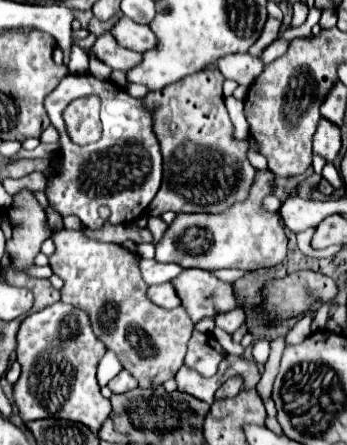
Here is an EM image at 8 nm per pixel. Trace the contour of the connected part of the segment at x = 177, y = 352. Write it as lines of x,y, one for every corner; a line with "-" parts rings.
54,230
50,236
56,244
56,252
50,256
50,268
64,280
62,300
76,304
90,314
92,328
106,348
120,354
120,362
132,376
136,376
140,388
150,388
174,378
184,364
186,346
194,328
212,332
214,320
206,318
192,322
184,308
166,310
156,306
148,298
148,284
140,274
140,256
114,242
100,242
88,238
78,230

